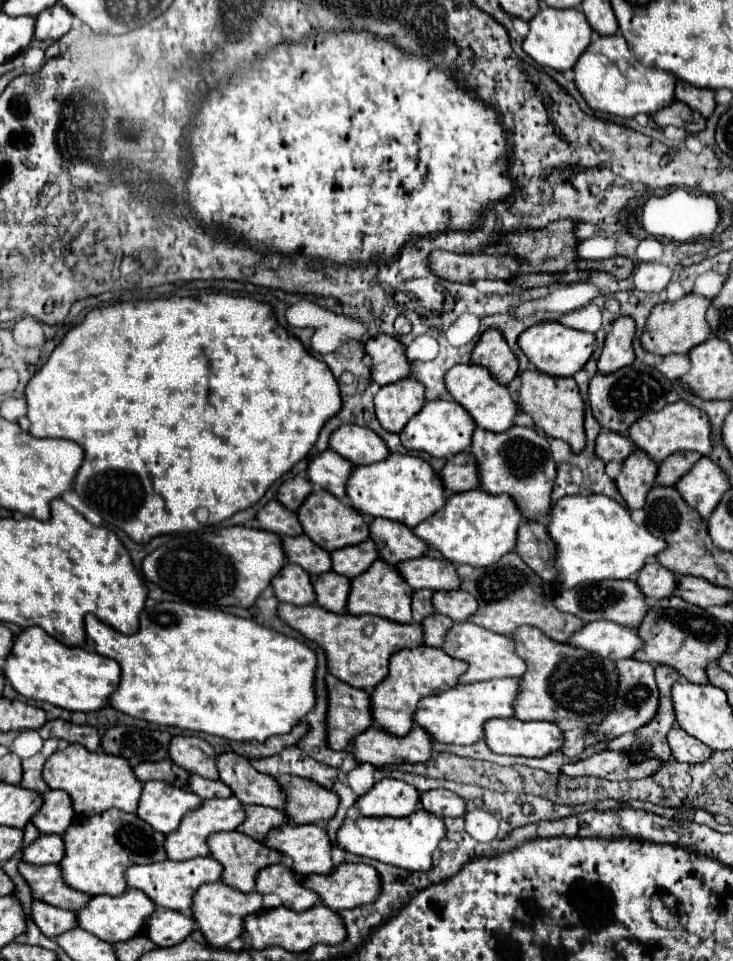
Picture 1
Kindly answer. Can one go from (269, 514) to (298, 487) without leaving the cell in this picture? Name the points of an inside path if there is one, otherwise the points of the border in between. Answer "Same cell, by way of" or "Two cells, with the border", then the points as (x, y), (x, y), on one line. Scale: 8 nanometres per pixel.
Two cells, with the border (276, 498), (280, 503), (282, 503), (284, 507), (290, 508), (290, 511), (297, 512)

